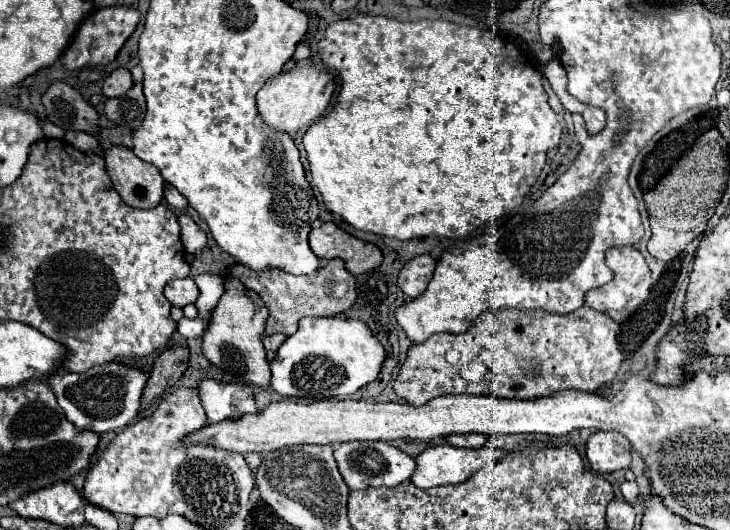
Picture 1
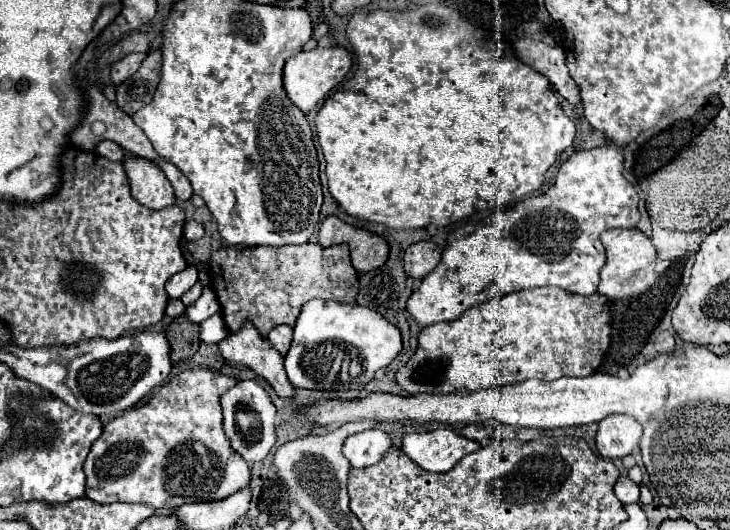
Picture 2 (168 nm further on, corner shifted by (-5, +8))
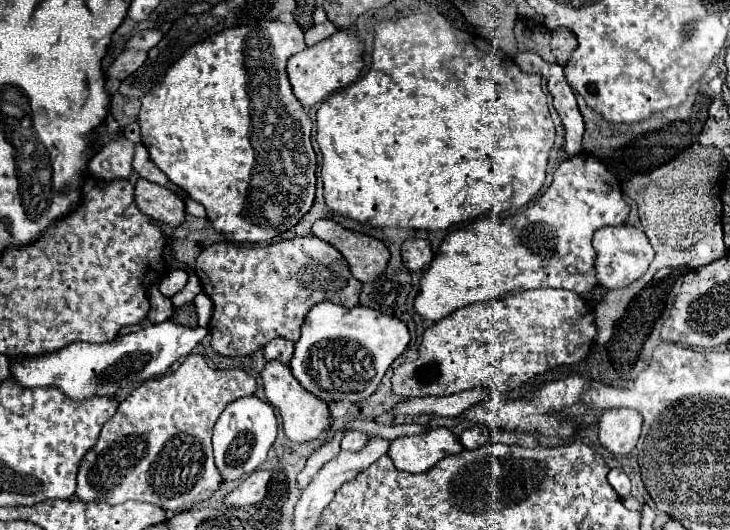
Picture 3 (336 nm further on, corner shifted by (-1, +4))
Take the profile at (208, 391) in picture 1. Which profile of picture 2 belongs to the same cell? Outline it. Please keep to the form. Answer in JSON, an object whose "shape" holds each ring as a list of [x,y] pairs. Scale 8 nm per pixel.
{"shape":[[[242,380],[238,386],[230,388],[220,402],[224,410],[224,432],[230,448],[240,454],[250,466],[264,460],[276,442],[276,406],[272,404],[268,392],[254,380]]]}

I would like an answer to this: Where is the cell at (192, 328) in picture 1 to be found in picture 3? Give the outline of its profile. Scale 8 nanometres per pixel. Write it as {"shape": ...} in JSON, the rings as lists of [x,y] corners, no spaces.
{"shape":[[[200,292],[194,298],[194,306],[196,306],[196,314],[198,314],[198,326],[208,328],[208,322],[210,322],[210,316],[212,316],[212,302],[210,302],[210,298],[204,292]]]}

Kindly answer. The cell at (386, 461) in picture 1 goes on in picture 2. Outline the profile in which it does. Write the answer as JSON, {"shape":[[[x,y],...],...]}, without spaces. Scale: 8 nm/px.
{"shape":[[[374,428],[374,430],[364,430],[354,436],[348,436],[342,446],[342,452],[354,468],[362,468],[380,462],[382,454],[390,446],[392,446],[390,436],[380,428]]]}

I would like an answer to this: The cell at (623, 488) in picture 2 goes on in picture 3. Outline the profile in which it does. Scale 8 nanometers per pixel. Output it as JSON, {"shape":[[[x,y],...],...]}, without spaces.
{"shape":[[[612,468],[610,474],[608,474],[608,482],[610,482],[610,486],[616,490],[616,494],[620,498],[626,498],[630,494],[632,484],[630,484],[630,478],[624,474],[622,468]]]}

